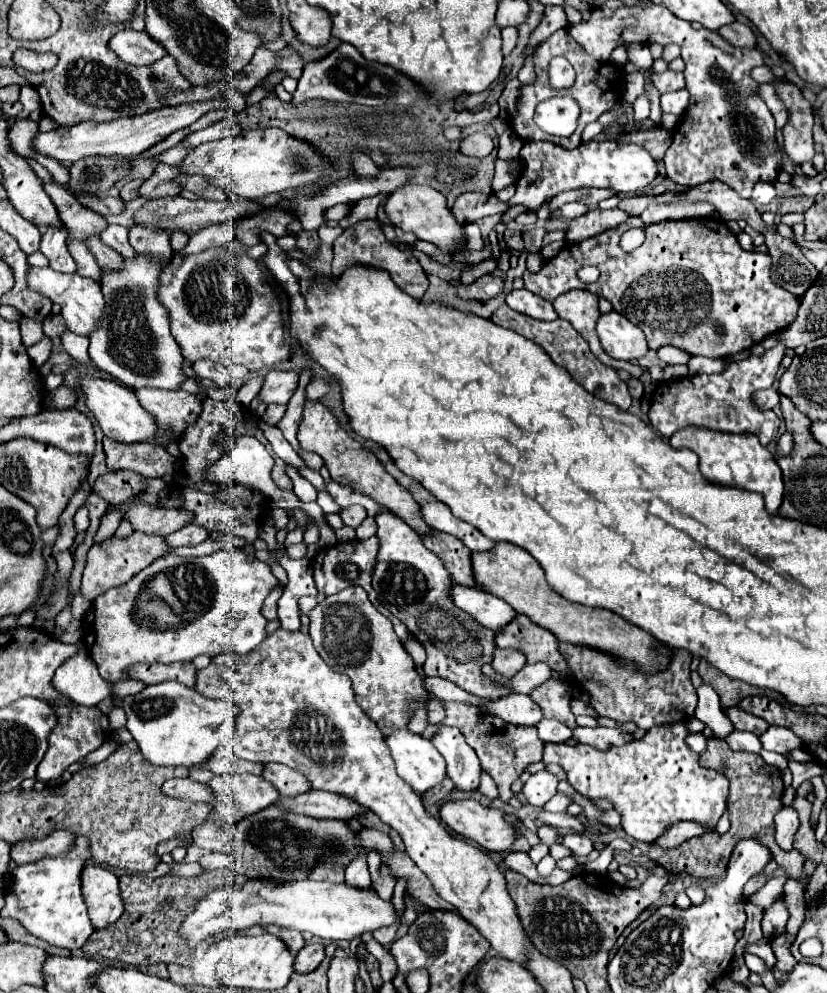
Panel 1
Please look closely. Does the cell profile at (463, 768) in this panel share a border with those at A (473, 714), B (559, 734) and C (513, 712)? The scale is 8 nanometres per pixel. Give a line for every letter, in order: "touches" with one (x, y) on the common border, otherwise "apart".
A: touches (467, 743)
B: apart
C: apart

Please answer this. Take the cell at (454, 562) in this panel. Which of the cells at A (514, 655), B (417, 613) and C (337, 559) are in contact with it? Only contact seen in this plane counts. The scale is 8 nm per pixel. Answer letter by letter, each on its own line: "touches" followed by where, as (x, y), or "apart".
A: apart
B: touches (437, 556)
C: apart

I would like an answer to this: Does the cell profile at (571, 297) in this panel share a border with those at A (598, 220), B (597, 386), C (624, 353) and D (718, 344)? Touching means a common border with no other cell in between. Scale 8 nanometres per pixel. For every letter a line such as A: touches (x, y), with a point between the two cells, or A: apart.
A: apart
B: touches (587, 343)
C: touches (601, 343)
D: touches (578, 289)

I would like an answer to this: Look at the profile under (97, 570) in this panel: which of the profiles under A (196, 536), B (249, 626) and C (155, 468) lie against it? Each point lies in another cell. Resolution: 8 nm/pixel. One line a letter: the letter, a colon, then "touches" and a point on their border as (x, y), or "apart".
A: touches (167, 542)
B: touches (131, 577)
C: apart

